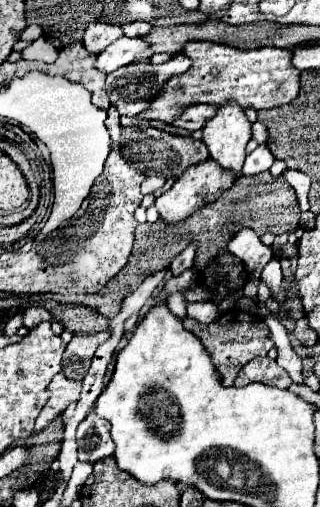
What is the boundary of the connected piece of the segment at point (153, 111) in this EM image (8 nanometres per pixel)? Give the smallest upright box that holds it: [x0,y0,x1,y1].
[138,42,300,124]

